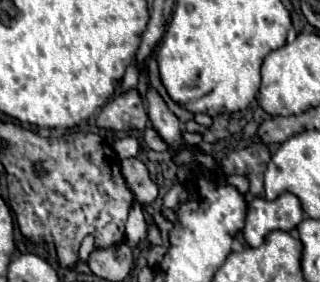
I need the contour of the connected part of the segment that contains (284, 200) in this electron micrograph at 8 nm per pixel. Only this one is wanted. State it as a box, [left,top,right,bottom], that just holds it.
[244,193,304,247]

